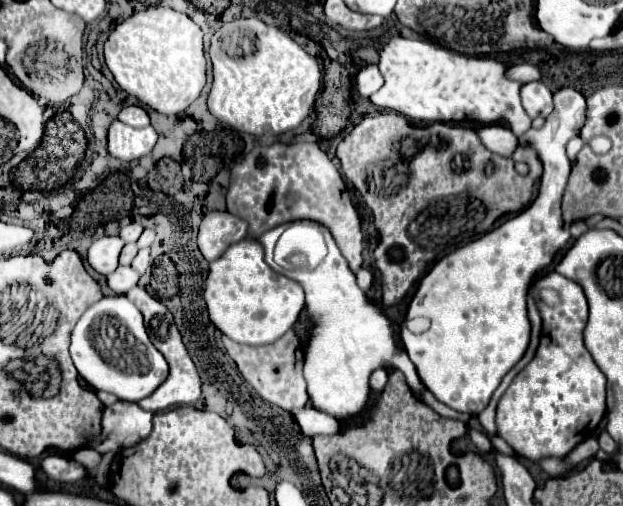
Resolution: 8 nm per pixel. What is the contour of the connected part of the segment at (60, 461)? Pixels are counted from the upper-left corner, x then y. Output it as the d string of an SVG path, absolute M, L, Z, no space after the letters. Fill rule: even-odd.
M62 455L44 457L40 463L40 469L46 473L48 479L52 479L56 483L74 483L88 475L84 465L76 463L70 457L62 457Z

